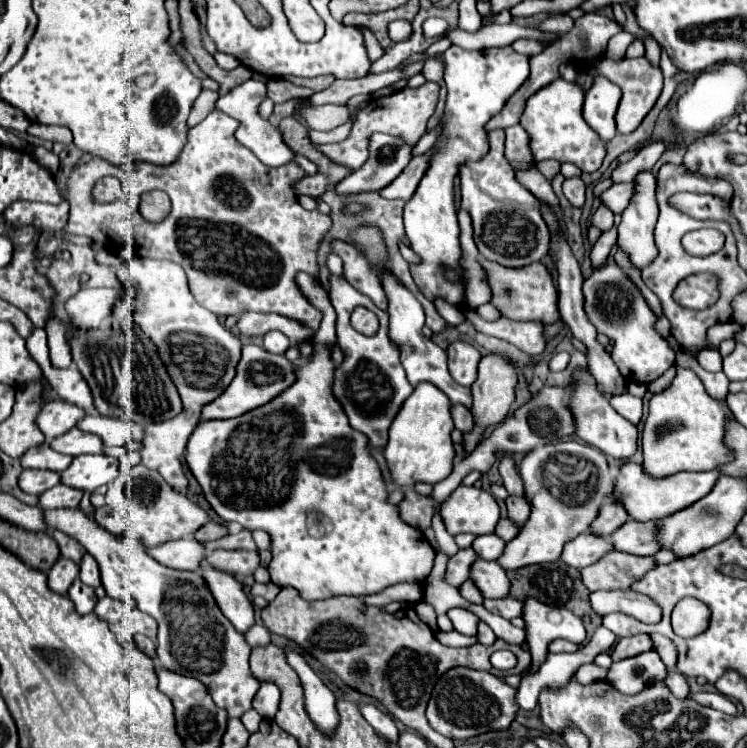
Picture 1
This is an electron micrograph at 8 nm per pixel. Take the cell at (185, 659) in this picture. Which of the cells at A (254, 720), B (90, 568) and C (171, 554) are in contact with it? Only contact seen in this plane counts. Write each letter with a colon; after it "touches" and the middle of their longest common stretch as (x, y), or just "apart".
A: touches (245, 712)
B: touches (97, 566)
C: touches (168, 566)

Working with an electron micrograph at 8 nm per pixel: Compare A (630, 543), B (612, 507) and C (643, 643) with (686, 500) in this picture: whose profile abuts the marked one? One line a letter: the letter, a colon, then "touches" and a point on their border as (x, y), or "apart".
A: touches (644, 521)
B: touches (622, 505)
C: apart

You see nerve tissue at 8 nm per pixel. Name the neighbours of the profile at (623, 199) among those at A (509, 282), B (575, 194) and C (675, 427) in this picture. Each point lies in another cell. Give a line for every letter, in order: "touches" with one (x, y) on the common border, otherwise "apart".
A: apart
B: apart
C: apart

